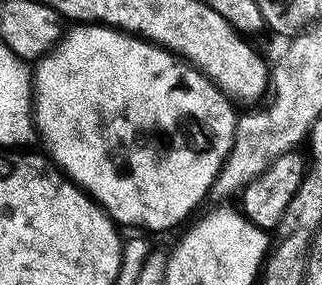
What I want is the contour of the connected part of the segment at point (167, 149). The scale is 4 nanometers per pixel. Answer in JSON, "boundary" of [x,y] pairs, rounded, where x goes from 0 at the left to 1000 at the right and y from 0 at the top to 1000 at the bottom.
{"boundary":[[[233,88],[205,112],[202,133],[155,193],[106,239],[106,418],[118,446],[118,484],[146,512],[143,540],[248,660],[332,740],[335,761],[373,800],[435,796],[444,818],[463,811],[531,811],[556,796],[630,709],[646,709],[661,649],[686,607],[730,505],[730,435],[736,375],[705,330],[658,277],[609,249],[587,221],[571,221],[553,193],[435,137],[357,109],[317,88]]]}

